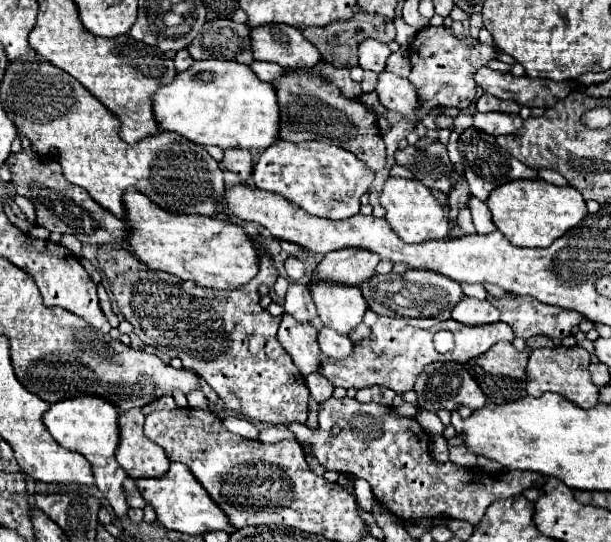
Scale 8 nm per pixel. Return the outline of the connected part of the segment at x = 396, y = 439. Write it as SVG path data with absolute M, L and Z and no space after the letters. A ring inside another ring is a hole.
M331 397L319 405L319 427L309 429L303 423L291 423L289 431L295 433L299 443L309 443L313 447L313 455L317 461L329 469L339 473L349 473L369 481L373 495L383 503L393 515L401 521L417 521L417 519L435 519L435 517L449 517L449 519L465 519L471 525L477 525L485 515L485 509L497 501L521 495L525 489L545 485L547 477L533 471L507 471L505 475L493 477L479 469L465 469L451 461L439 463L433 459L429 451L429 435L421 429L415 419L407 419L397 415L391 407L379 403L359 403L355 397ZM333 427L339 427L339 435L333 435Z

